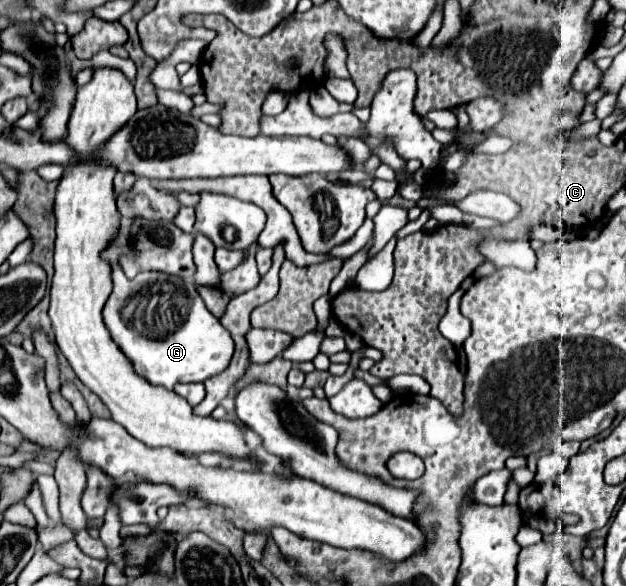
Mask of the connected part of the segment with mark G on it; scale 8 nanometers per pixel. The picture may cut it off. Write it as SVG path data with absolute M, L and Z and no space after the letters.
M121 228L117 238L113 240L113 244L103 252L103 256L109 260L113 272L113 292L103 308L103 318L105 324L111 332L111 338L123 348L125 356L133 362L135 372L145 380L149 380L151 384L157 386L165 386L171 388L175 384L189 384L189 382L203 382L209 376L215 376L217 372L225 370L231 356L233 356L233 340L229 336L229 332L223 328L223 324L219 322L217 316L213 316L205 302L201 300L201 296L195 290L193 282L185 282L183 278L177 276L167 276L167 274L159 274L159 272L143 272L139 276L135 276L133 280L127 280L127 276L121 272L121 268L117 266L117 256L129 250L129 234L131 228Z

